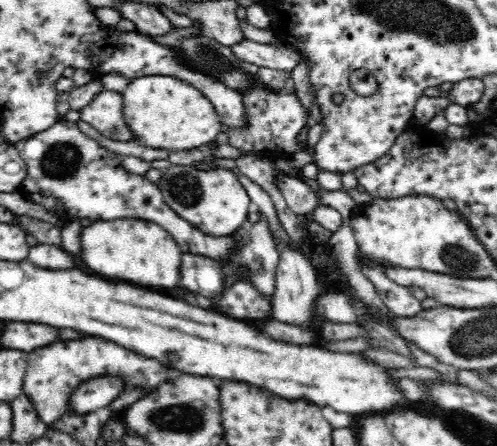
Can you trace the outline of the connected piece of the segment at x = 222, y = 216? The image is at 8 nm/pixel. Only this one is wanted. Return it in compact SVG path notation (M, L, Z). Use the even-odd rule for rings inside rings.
M171 165L156 185L166 204L178 216L206 234L226 236L248 224L250 197L238 181L237 174L231 170L200 170L192 165Z

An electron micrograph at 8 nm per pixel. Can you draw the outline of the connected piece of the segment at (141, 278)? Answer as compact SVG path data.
M142 219L95 221L81 232L82 262L97 276L118 278L152 288L181 284L183 252L172 235L159 224Z

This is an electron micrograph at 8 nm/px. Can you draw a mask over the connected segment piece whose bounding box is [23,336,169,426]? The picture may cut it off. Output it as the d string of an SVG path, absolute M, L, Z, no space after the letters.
M82 336L73 340L54 341L27 353L28 366L23 380L23 394L28 397L42 422L48 426L68 411L68 400L81 383L105 376L124 376L125 388L140 387L142 396L155 391L168 378L169 367L159 360L130 352L114 341L102 337Z

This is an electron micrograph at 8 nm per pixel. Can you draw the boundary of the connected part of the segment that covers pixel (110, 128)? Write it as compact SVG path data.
M98 92L94 100L79 110L80 120L94 127L100 136L118 142L134 141L134 133L126 125L123 114L123 96L120 92Z

